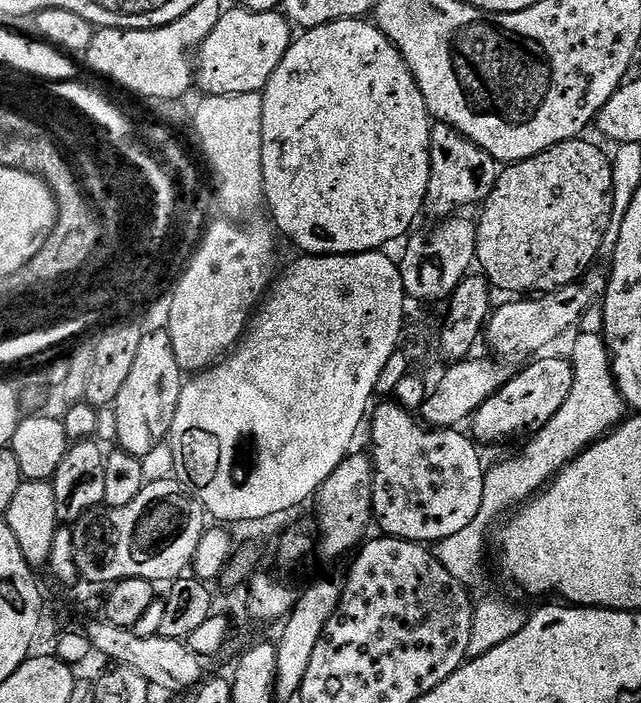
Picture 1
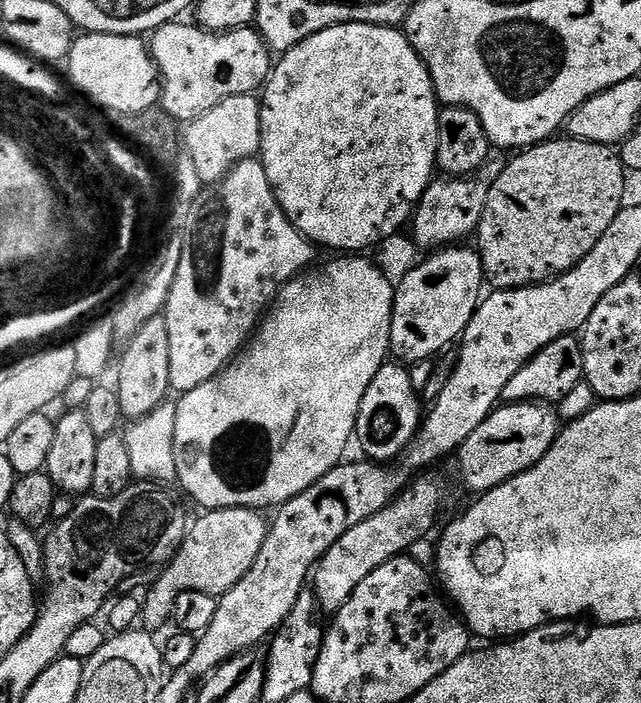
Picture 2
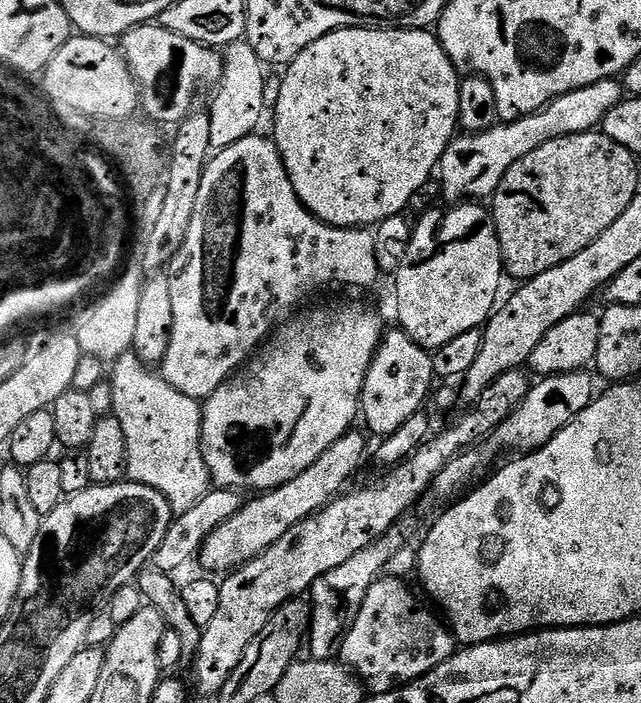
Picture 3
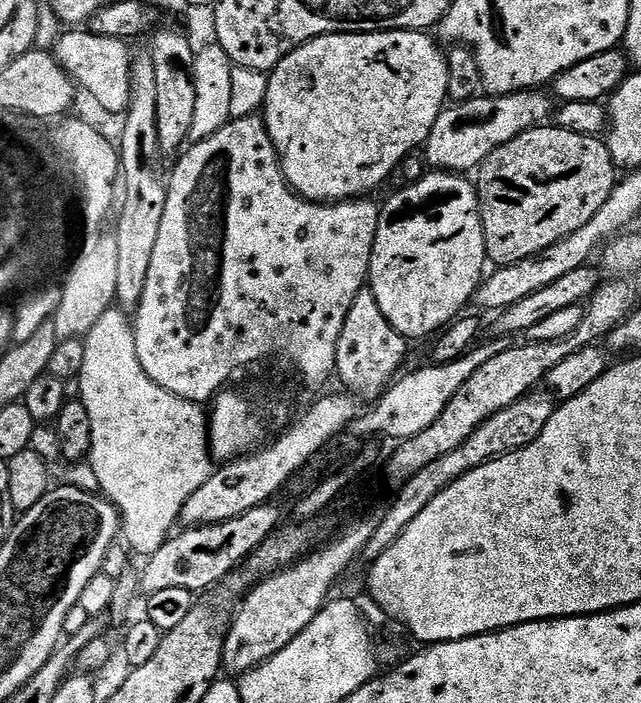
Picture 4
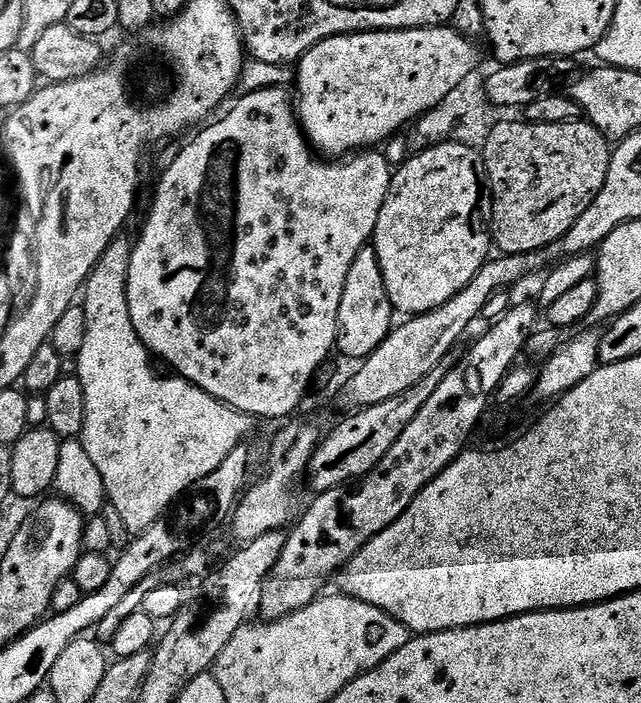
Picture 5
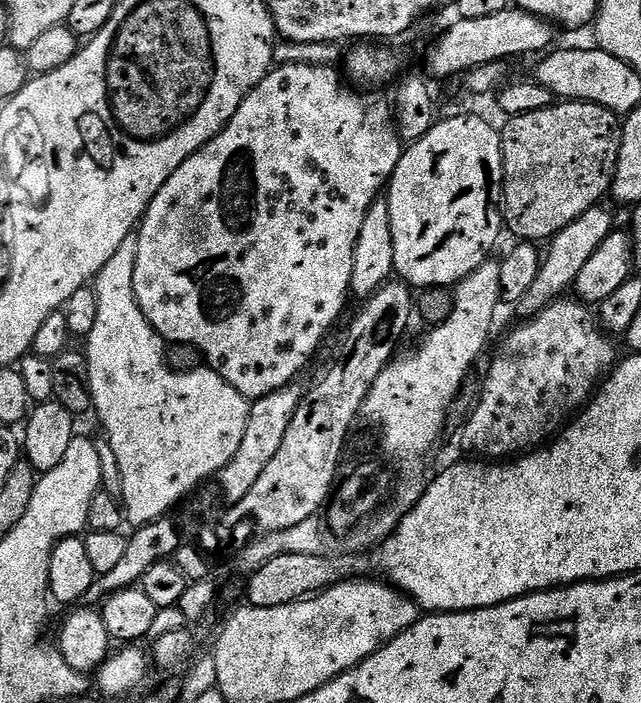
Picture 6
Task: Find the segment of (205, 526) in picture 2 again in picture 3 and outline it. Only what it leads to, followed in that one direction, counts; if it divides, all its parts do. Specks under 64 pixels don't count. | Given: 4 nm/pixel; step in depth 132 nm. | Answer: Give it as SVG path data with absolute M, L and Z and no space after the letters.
M350 430L298 478L280 488L273 488L268 493L249 499L252 500L249 503L243 503L238 514L227 519L200 549L198 564L208 571L205 573L224 576L237 571L321 508L327 507L331 500L344 490L342 488L346 482L361 468L367 454L369 457L370 446L368 450L365 436L356 431Z

